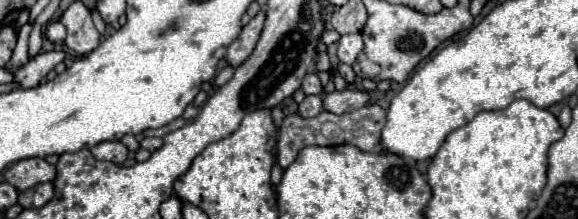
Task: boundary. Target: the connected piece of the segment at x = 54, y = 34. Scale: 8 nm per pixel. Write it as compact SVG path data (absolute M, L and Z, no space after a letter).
M50 22L50 24L46 24L44 36L46 36L50 42L64 42L64 38L66 38L66 28L64 28L64 24L60 24L60 22Z

